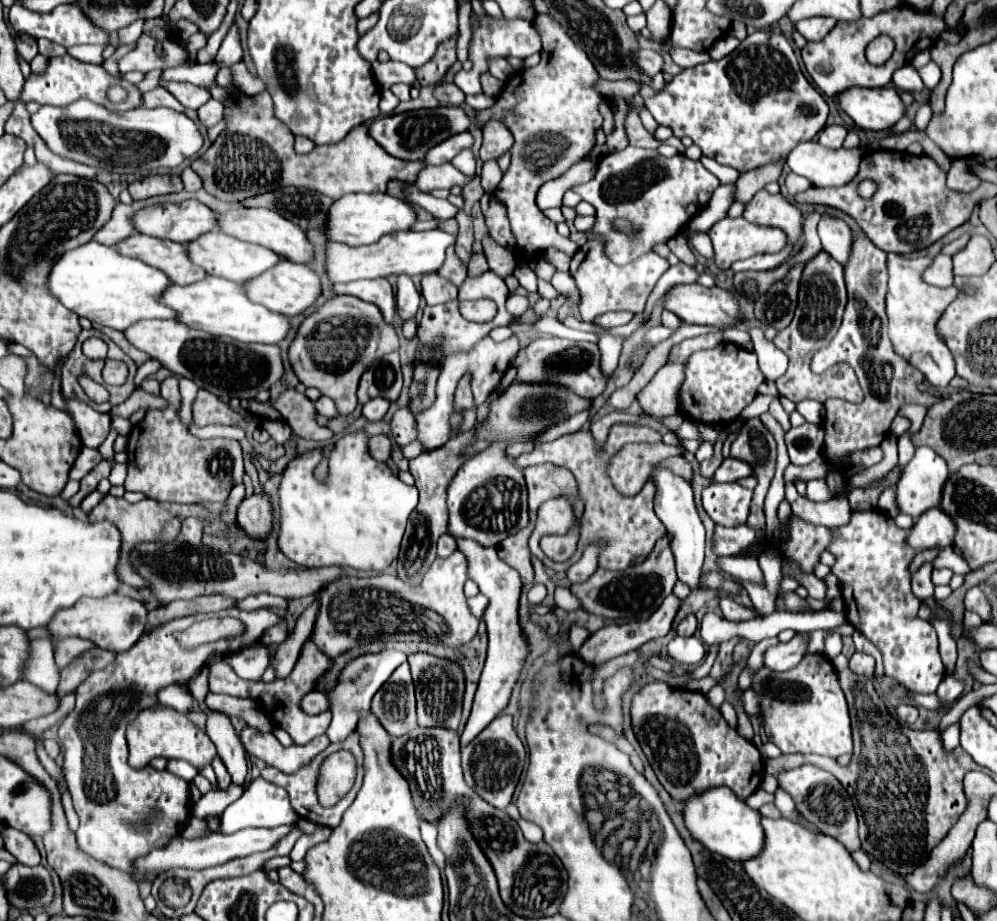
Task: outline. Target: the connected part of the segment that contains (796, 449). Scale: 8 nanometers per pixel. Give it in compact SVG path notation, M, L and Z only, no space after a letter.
M803 423L801 427L791 427L785 433L787 451L791 463L807 465L823 455L823 427L815 423Z

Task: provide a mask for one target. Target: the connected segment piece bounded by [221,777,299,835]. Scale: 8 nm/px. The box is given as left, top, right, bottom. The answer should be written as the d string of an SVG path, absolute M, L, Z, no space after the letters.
M259 777L245 789L245 793L235 803L231 803L225 809L225 813L221 815L221 829L225 835L229 835L229 833L249 829L249 827L273 829L273 827L281 827L281 825L293 825L297 821L299 821L299 815L291 809L289 797L285 795L285 791Z

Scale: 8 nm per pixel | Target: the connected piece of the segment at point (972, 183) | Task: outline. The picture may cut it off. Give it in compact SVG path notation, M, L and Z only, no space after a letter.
M953 159L951 161L951 171L947 173L947 187L959 193L969 193L973 189L979 187L981 179L973 177L971 173L965 171L965 163L967 159Z

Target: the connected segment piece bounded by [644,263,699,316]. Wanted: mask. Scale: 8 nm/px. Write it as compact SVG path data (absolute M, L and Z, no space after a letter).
M679 263L677 267L671 267L671 269L659 279L659 283L655 285L655 288L647 300L644 315L651 315L657 300L667 289L671 289L675 283L697 283L697 279L699 279L699 273L697 273L693 267L687 267L685 263Z

